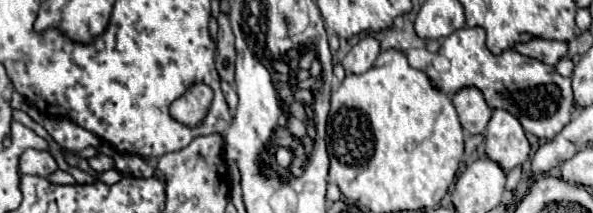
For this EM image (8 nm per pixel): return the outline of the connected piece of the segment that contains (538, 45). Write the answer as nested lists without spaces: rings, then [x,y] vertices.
[[[531,39],[527,43],[515,43],[513,49],[521,55],[539,59],[547,65],[555,65],[561,57],[567,53],[567,45],[561,41],[549,41],[549,39]]]

